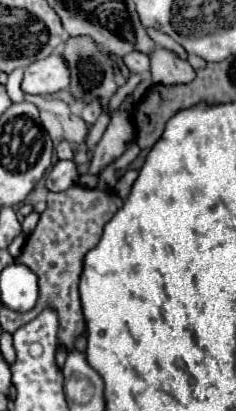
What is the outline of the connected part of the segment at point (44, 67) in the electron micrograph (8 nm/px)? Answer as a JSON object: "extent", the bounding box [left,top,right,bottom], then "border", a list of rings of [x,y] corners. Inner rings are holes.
{"extent":[21,53,71,95],"border":[[[51,53],[49,57],[39,59],[25,69],[21,87],[25,93],[47,95],[67,89],[69,79],[71,79],[71,71],[65,57],[59,53]]]}

